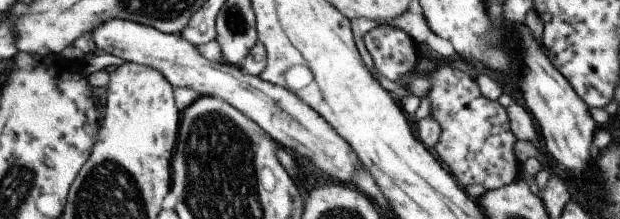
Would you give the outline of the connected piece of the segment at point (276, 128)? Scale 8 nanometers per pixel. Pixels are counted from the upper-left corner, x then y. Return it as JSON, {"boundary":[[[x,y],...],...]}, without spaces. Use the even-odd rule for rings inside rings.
{"boundary":[[[112,19],[94,29],[89,36],[98,50],[124,59],[126,62],[148,65],[164,73],[175,87],[190,87],[202,95],[212,95],[227,100],[233,107],[243,112],[249,119],[255,120],[273,139],[279,141],[284,149],[301,158],[312,160],[318,168],[327,172],[331,179],[352,185],[353,176],[361,170],[363,162],[351,144],[319,113],[294,91],[265,81],[258,73],[244,72],[241,66],[232,63],[213,63],[182,35],[163,33],[154,27],[126,19]]]}

